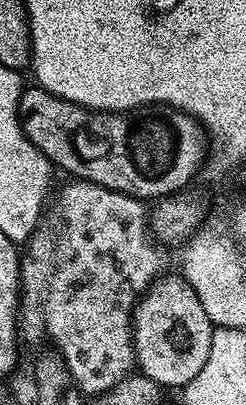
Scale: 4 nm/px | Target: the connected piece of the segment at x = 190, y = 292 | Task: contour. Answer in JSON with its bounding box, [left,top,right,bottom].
[132,273,214,389]

